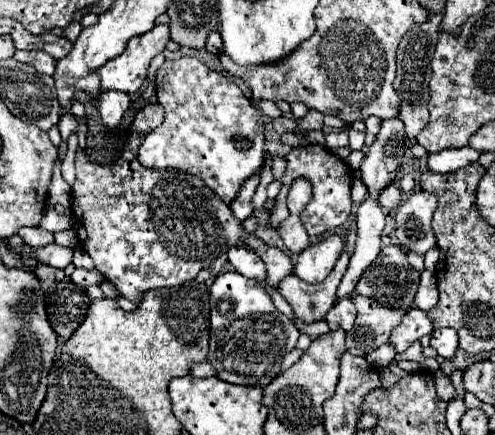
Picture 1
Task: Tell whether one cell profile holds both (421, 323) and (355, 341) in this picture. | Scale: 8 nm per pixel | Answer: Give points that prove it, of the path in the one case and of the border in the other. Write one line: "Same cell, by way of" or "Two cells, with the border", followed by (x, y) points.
Two cells, with the border (388, 343), (392, 330), (396, 328), (396, 326), (400, 325), (400, 322), (402, 322), (402, 320), (405, 318), (406, 311)

